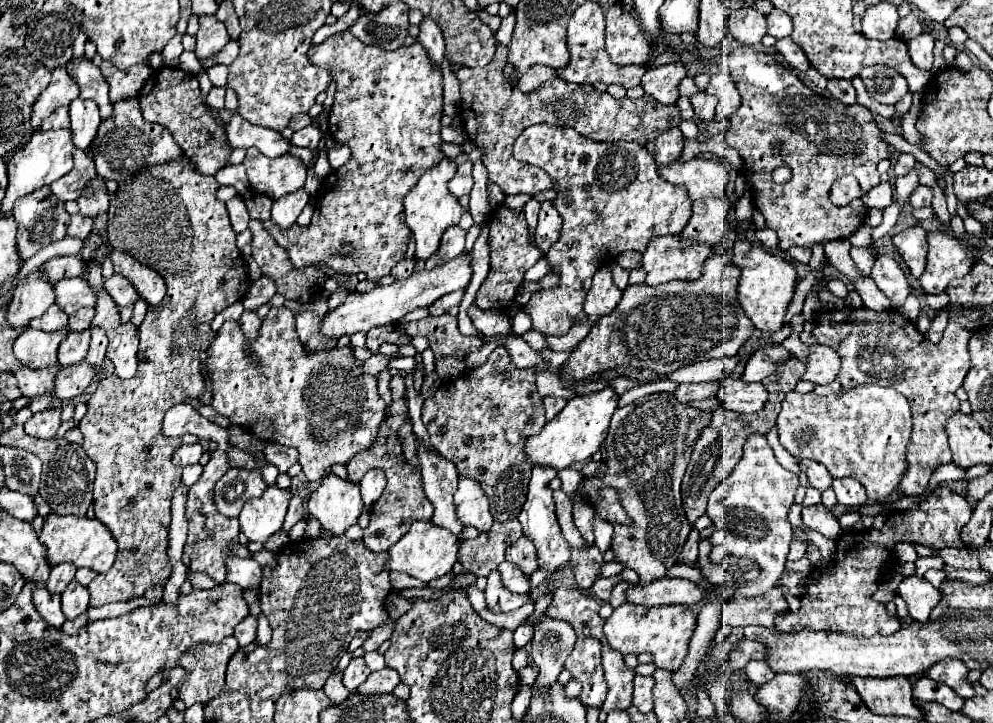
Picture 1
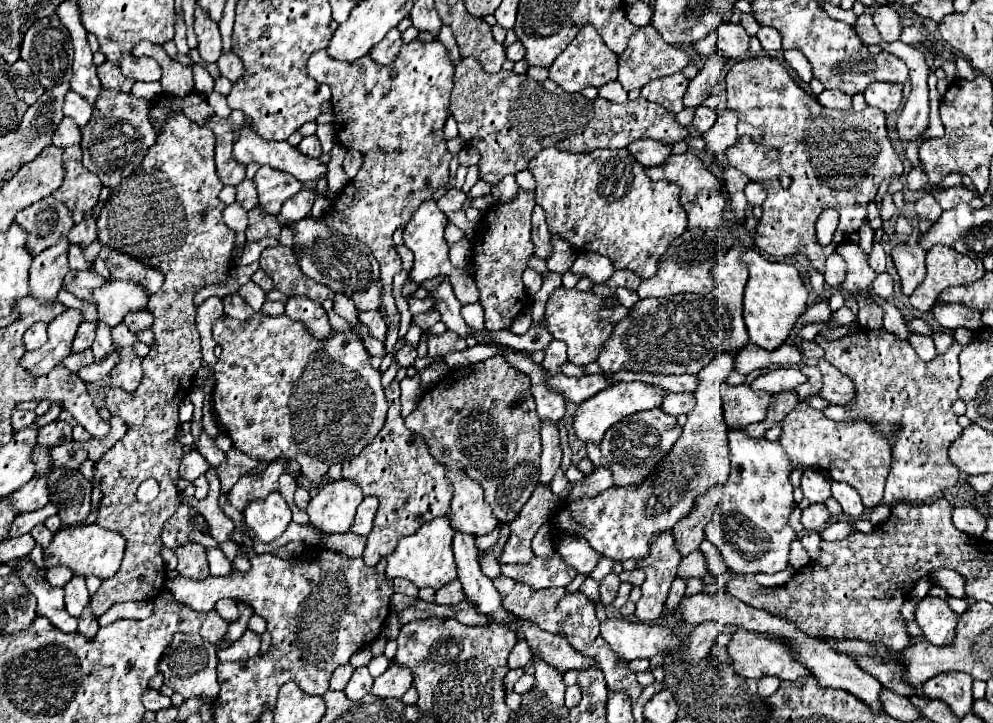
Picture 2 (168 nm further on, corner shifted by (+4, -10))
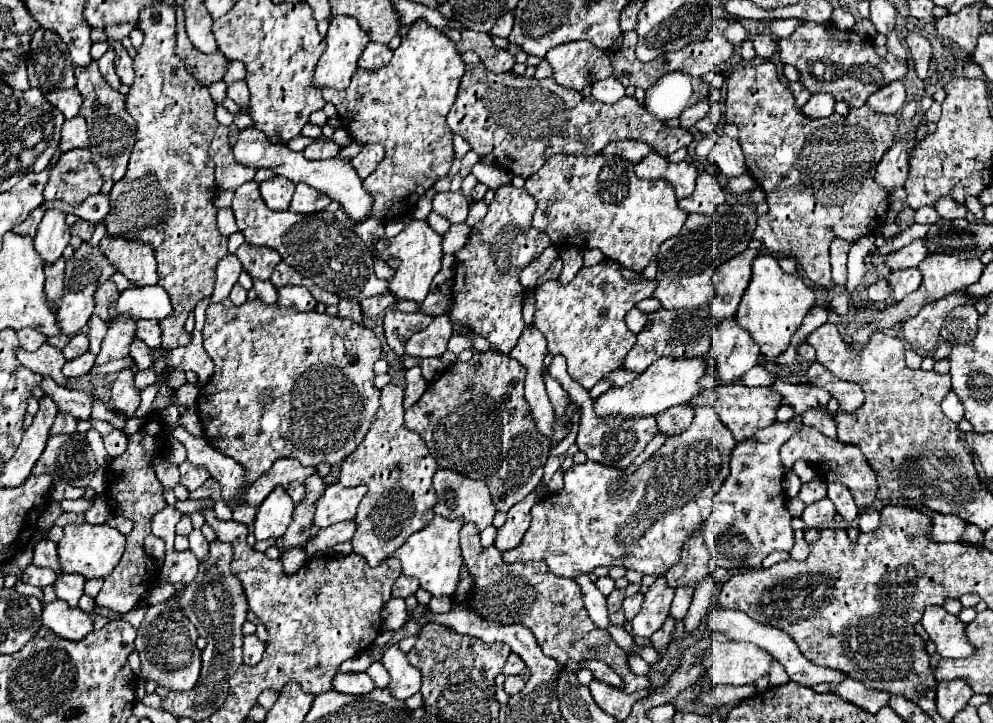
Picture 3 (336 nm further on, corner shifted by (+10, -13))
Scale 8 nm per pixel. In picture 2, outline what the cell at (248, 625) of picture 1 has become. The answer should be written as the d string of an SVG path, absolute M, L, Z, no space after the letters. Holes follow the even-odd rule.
M246 630L230 648L220 650L218 658L220 658L220 662L246 660L246 658L252 658L252 656L258 656L258 652L260 652L260 634Z

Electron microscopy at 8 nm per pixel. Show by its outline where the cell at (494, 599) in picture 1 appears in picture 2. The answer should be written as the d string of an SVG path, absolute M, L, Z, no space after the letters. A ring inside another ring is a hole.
M480 550L478 552L478 564L482 568L482 572L488 576L488 578L498 578L500 576L500 564L496 558L492 558L492 554L488 550Z

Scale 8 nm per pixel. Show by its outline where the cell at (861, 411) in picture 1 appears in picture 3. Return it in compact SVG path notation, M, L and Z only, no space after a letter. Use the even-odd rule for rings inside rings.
M802 425L798 429L798 433L782 445L780 457L782 457L784 471L788 471L798 459L804 459L806 463L810 463L814 467L814 471L824 481L828 481L828 483L834 481L834 483L846 485L860 509L866 509L866 507L870 507L876 501L876 493L878 493L876 473L872 471L872 467L870 467L868 459L864 457L864 453L856 445L852 445L852 443L842 443L838 439L830 439L824 433L820 433L818 429Z

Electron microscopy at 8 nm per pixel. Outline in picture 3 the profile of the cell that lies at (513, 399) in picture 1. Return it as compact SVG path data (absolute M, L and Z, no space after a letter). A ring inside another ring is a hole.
M474 353L470 361L456 361L436 381L428 383L424 395L404 413L404 425L426 441L436 463L444 469L452 467L470 479L484 479L496 511L504 513L540 483L542 467L550 453L550 443L530 423L530 409L524 401L524 377L526 369L510 355Z

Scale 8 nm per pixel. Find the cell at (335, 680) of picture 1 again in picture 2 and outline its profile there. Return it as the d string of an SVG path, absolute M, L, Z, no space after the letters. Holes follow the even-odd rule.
M350 662L344 664L344 666L340 666L334 672L332 680L330 680L330 690L344 690L346 684L348 684L348 680L350 680L350 676L352 676L352 672L354 672L354 666Z

